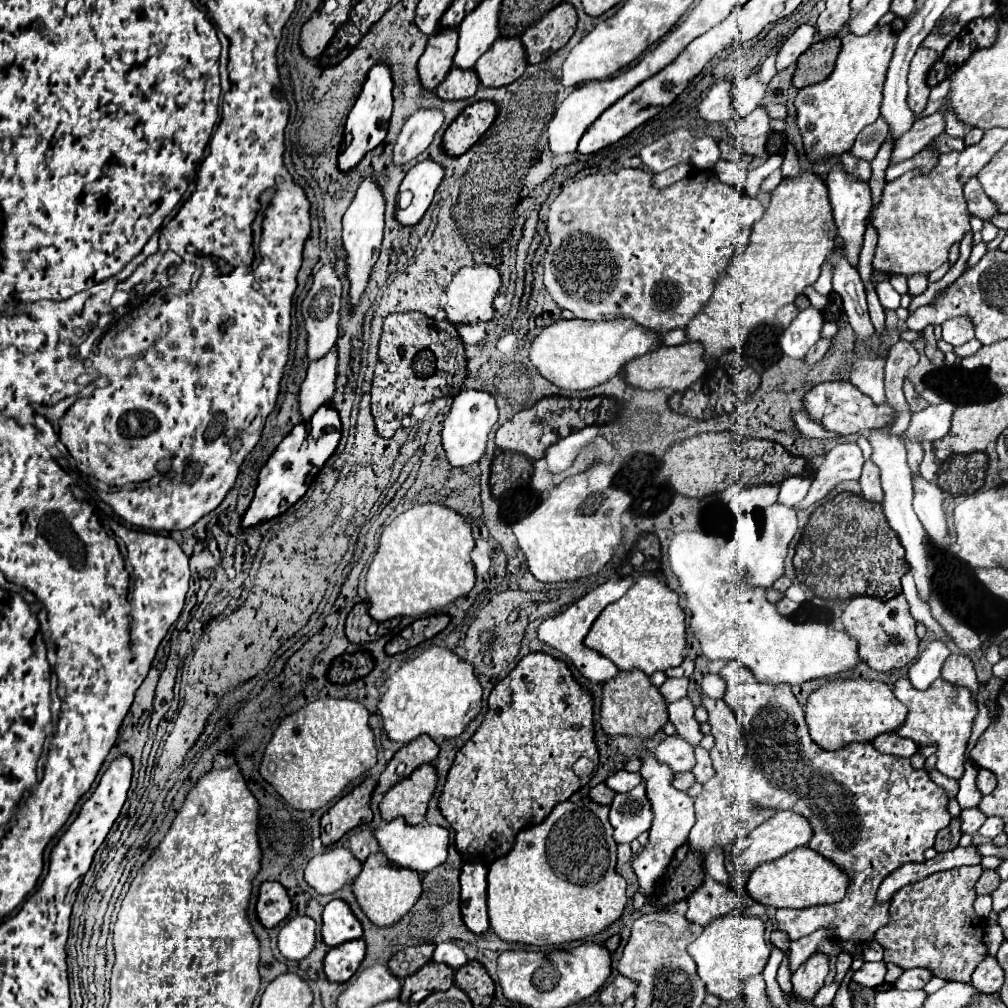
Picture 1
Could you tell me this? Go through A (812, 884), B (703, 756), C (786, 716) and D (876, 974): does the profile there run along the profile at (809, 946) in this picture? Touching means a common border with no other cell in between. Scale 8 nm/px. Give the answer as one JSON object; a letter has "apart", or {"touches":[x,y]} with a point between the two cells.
{"A":"apart","B":"apart","C":{"touches":[814,931]},"D":"apart"}

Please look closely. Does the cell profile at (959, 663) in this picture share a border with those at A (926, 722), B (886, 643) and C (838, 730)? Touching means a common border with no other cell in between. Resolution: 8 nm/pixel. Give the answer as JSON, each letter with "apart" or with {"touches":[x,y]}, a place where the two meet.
{"A":{"touches":[959,685]},"B":"apart","C":"apart"}

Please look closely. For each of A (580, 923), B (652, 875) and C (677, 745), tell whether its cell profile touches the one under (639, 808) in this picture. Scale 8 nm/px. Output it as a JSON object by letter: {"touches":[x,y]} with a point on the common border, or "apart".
{"A":{"touches":[612,826]},"B":{"touches":[650,804]},"C":"apart"}

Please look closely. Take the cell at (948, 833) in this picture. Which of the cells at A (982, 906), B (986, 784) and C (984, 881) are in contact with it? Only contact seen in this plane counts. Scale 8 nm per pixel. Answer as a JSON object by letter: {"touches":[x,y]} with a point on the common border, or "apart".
{"A":"apart","B":"apart","C":"apart"}

